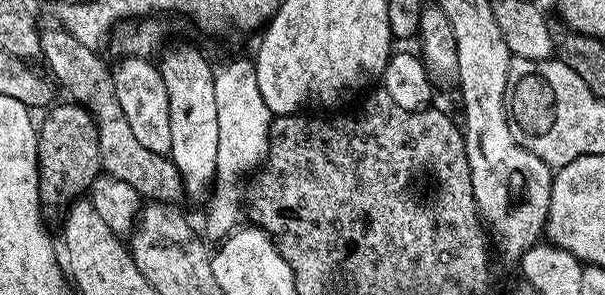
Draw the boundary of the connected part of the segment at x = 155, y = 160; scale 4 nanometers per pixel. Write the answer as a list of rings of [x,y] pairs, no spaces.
[[[53,22],[50,25],[50,28],[45,26],[40,29],[41,56],[46,64],[44,67],[51,73],[54,81],[64,91],[66,88],[76,103],[84,104],[85,109],[95,118],[104,175],[127,182],[127,186],[131,186],[149,202],[177,202],[177,199],[182,199],[181,175],[172,159],[168,155],[160,156],[147,150],[147,146],[141,145],[139,138],[135,138],[131,125],[123,114],[123,106],[119,106],[111,68],[97,57],[100,55],[94,49],[83,46],[79,38],[69,34],[60,24]]]

